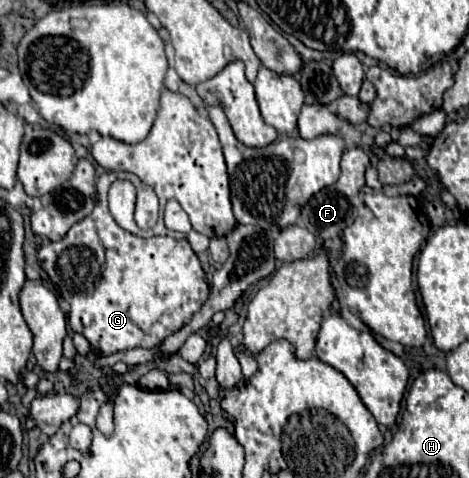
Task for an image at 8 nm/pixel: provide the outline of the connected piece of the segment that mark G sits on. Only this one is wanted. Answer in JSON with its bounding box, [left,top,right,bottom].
[38,171,210,357]

